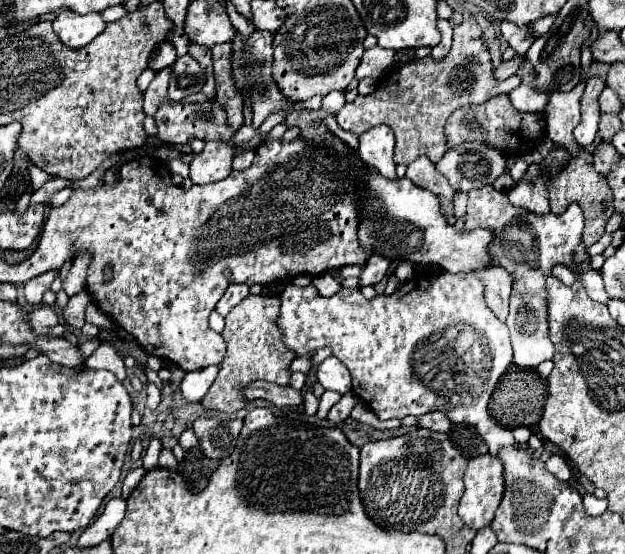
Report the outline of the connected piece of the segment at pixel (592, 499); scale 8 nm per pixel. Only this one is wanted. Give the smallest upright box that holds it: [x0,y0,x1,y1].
[584,495,606,515]

